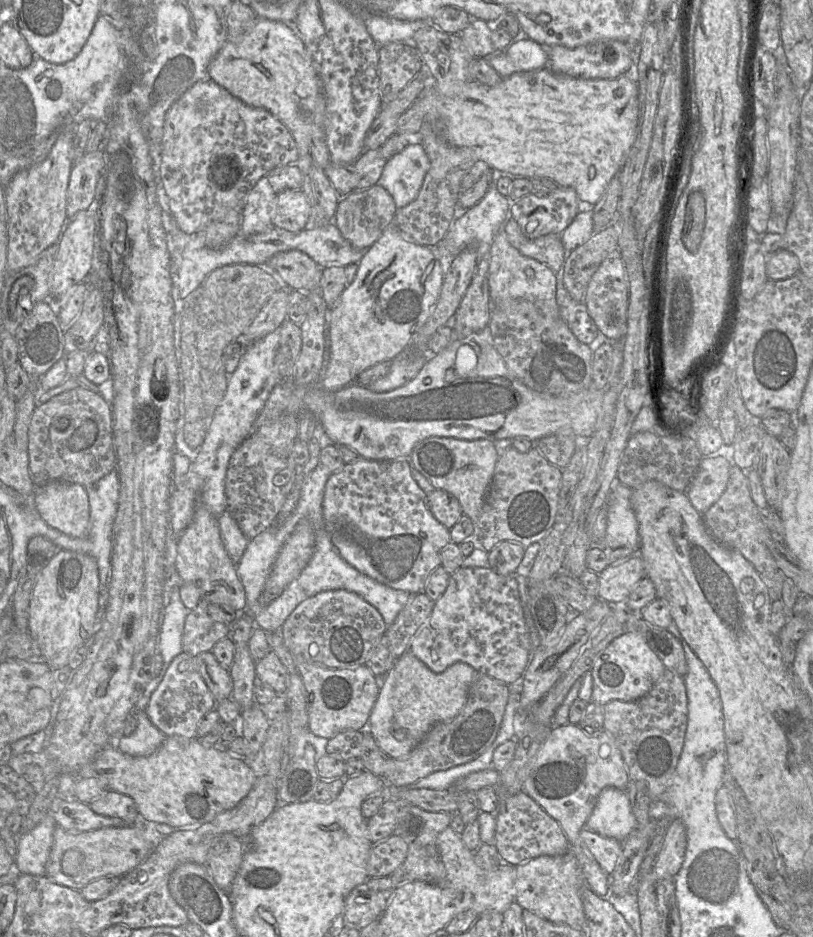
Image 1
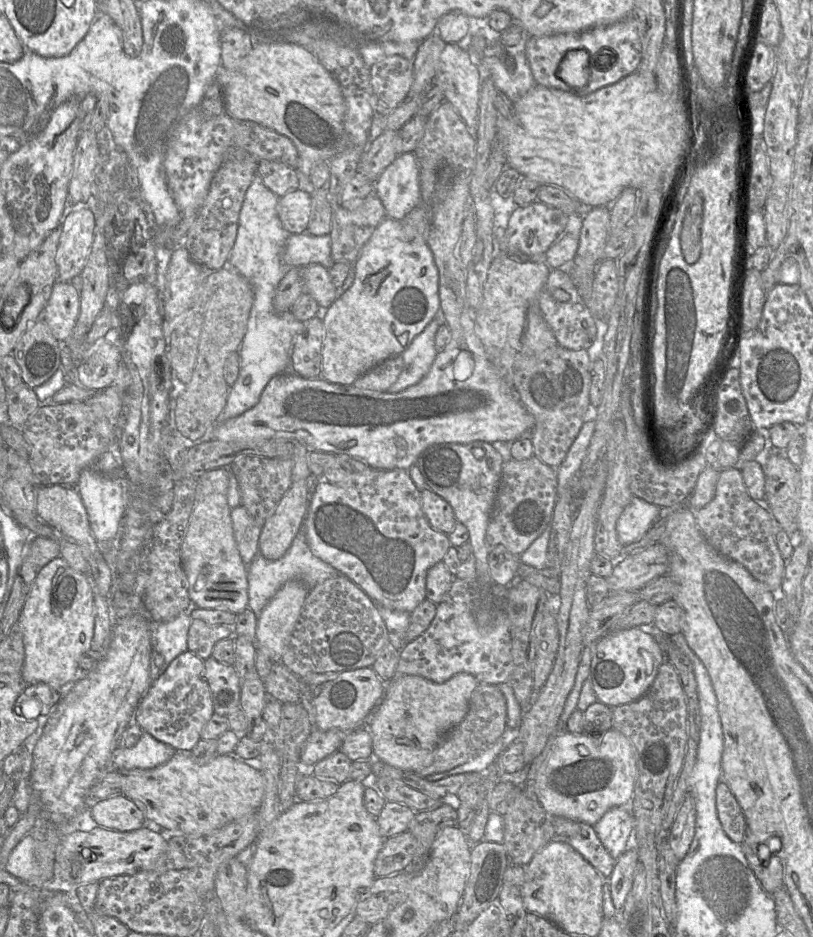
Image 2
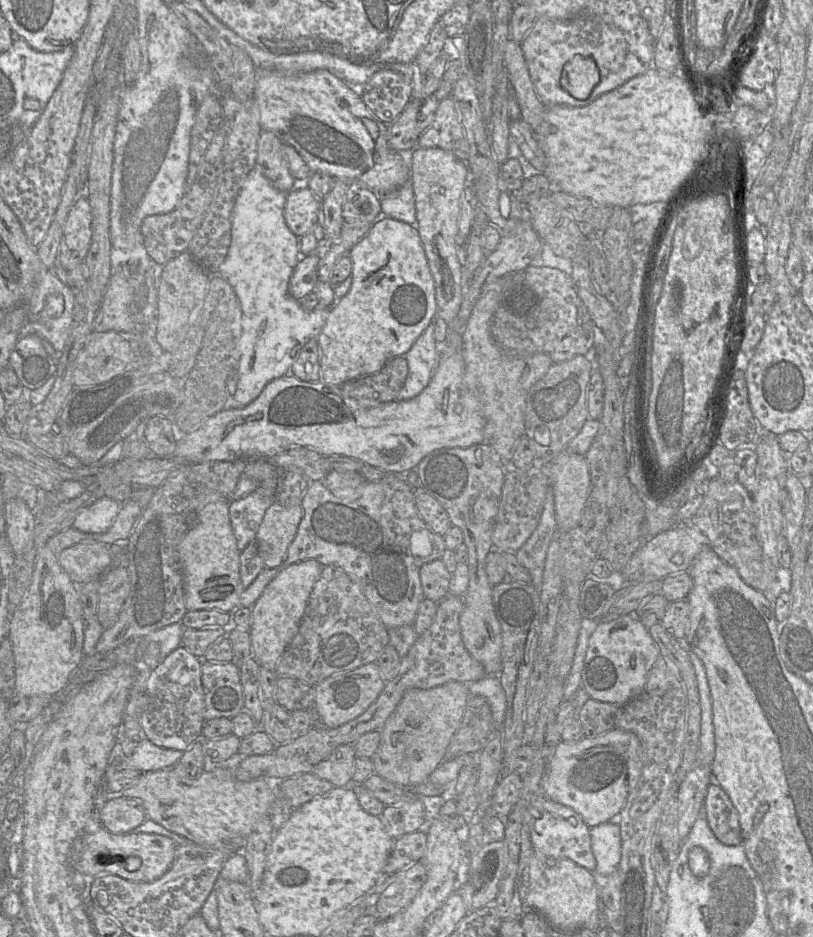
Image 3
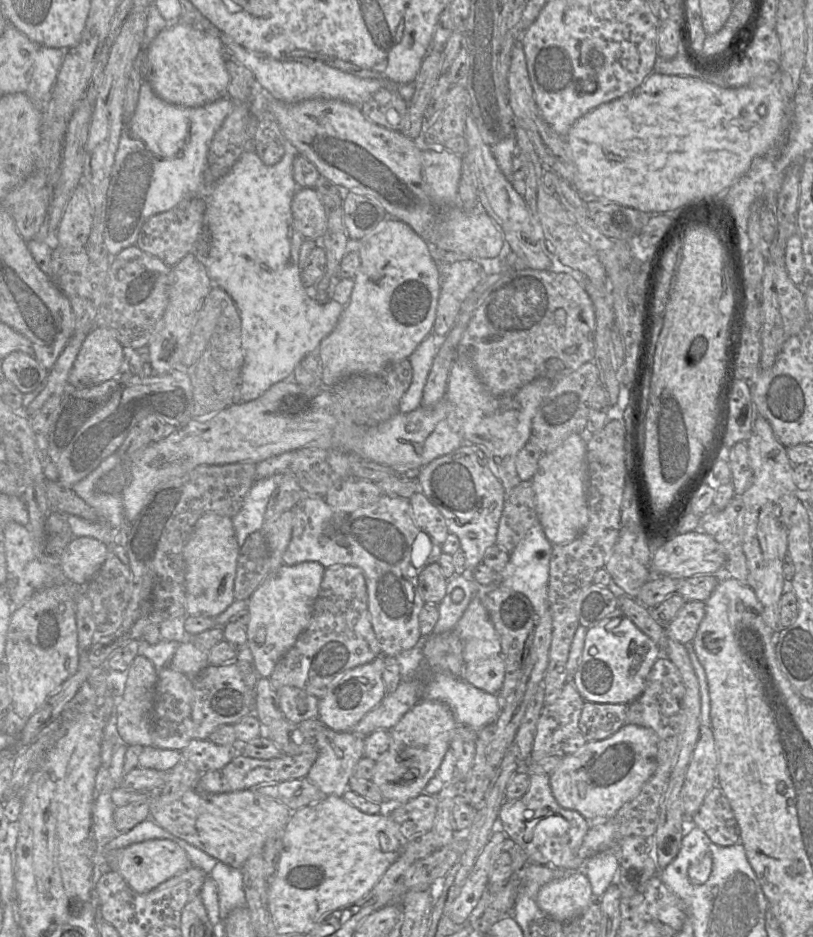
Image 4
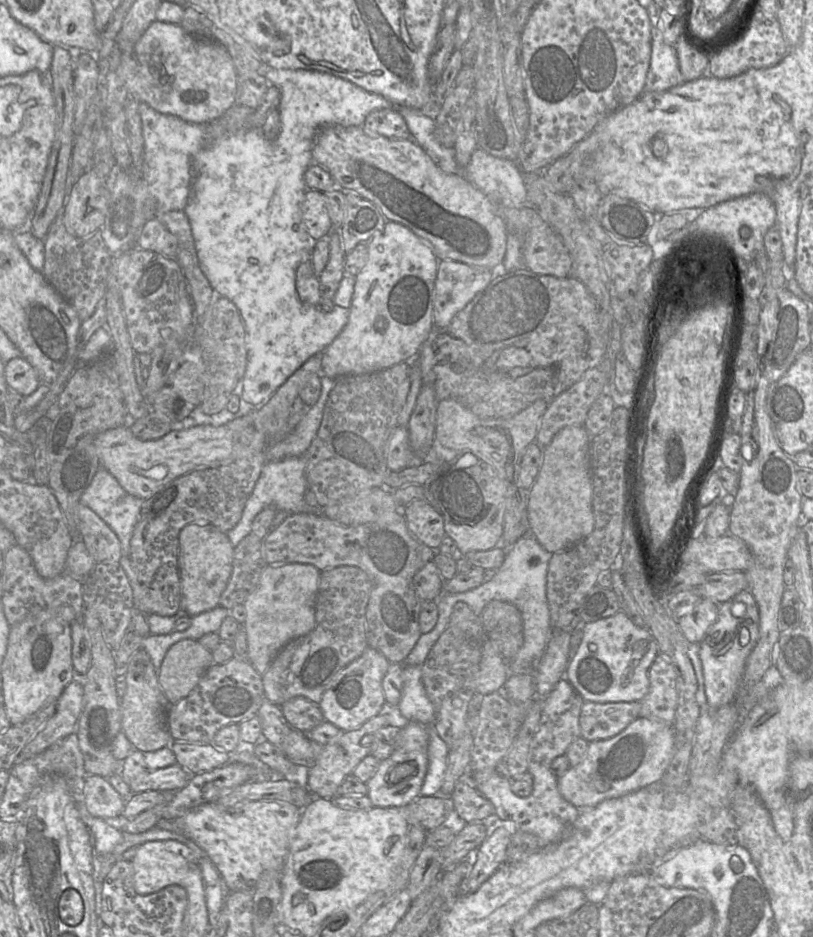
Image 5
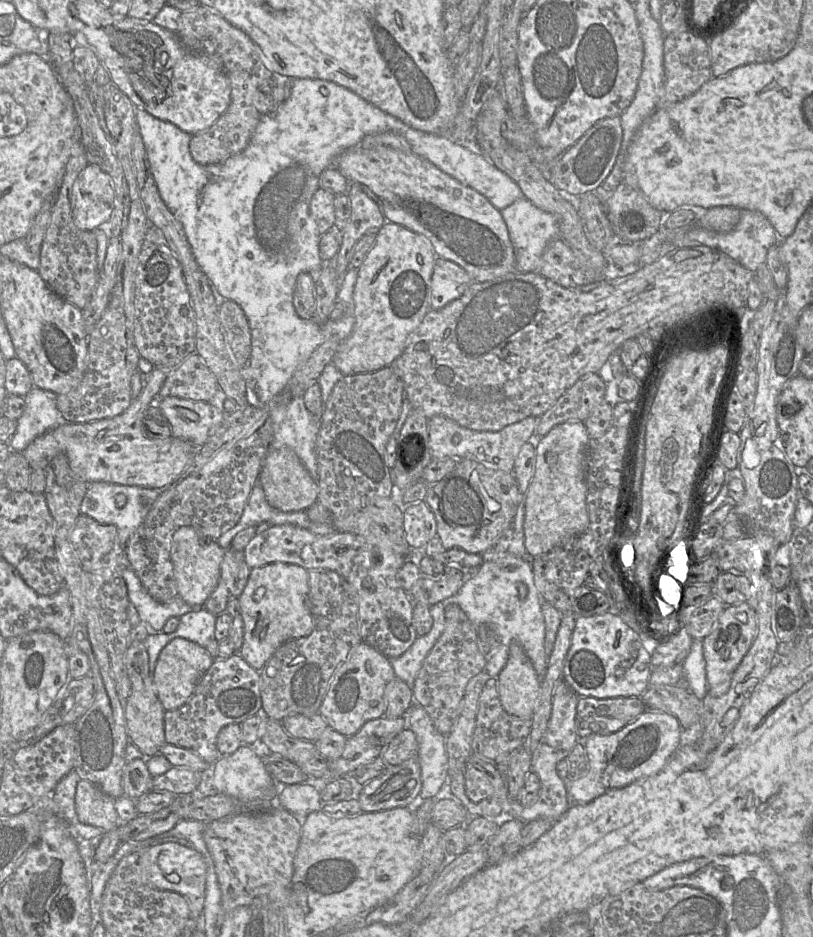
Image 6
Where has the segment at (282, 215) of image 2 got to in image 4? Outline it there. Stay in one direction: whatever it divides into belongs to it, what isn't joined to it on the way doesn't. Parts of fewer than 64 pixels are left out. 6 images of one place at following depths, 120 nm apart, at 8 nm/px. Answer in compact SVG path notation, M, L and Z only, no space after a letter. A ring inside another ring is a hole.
M298 188L292 201L294 225L304 239L320 241L323 237L328 212L315 188Z

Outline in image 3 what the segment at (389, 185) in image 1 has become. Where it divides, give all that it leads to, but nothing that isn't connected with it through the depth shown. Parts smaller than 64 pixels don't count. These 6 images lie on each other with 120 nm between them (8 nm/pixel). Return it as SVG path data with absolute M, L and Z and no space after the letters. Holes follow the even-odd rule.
M411 178L400 188L381 195L382 216L416 225L415 196Z

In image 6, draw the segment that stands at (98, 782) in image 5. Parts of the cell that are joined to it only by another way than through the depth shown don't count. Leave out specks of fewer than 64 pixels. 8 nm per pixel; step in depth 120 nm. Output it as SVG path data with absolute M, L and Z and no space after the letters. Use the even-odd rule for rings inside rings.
M80 780L77 784L75 810L82 824L107 832L120 826L115 799L87 780Z

